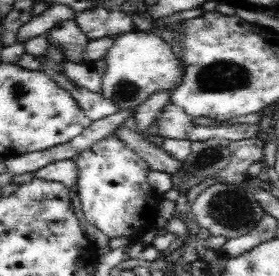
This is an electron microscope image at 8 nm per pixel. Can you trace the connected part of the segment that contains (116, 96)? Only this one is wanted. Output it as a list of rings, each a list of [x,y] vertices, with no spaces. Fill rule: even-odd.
[[[134,30],[116,37],[114,45],[104,55],[108,67],[102,78],[102,95],[122,109],[134,109],[148,101],[154,93],[174,93],[184,81],[184,67],[170,42],[151,31]]]

